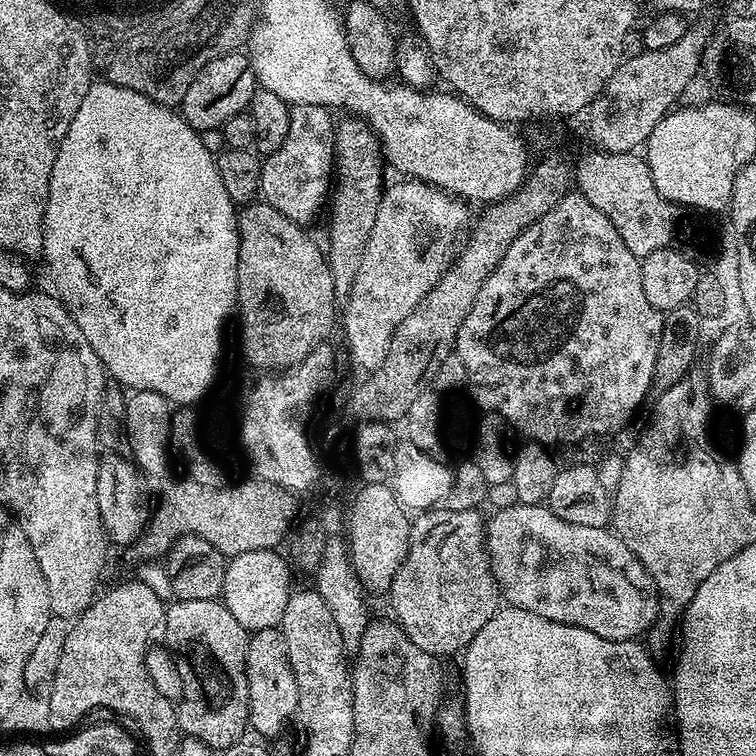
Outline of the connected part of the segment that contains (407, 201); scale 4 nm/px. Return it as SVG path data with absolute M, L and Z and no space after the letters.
M400 178L397 181L397 184L389 183L385 187L378 202L374 230L370 230L362 262L358 262L358 274L354 274L350 294L342 304L344 336L348 339L348 352L353 365L359 360L374 360L374 346L390 346L392 335L398 330L399 324L446 274L470 228L469 205L465 201L453 198L442 189L427 184L425 180Z

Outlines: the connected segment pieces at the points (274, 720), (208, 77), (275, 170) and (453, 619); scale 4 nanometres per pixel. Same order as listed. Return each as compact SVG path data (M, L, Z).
M279 627L251 633L246 650L246 682L248 683L248 722L251 731L260 736L276 736L288 723L293 723L298 706L298 682L294 682L294 670L290 666L290 654L286 654L286 638Z
M240 50L228 52L225 56L206 62L206 66L198 70L194 82L190 82L190 86L184 88L184 97L178 106L178 111L195 132L223 129L226 118L234 118L234 114L247 109L257 87L249 57Z
M293 104L290 107L290 130L286 134L286 142L278 146L263 161L259 182L259 195L263 203L274 206L286 214L295 224L308 226L308 223L320 212L320 206L330 190L330 177L334 172L334 153L336 151L336 129L333 113L317 104Z
M434 506L417 513L410 523L407 556L388 591L393 617L407 637L432 656L444 658L446 654L463 653L474 634L478 634L486 622L490 622L502 604L500 583L496 580L488 555L485 517L480 517L468 506L461 506L458 510Z

